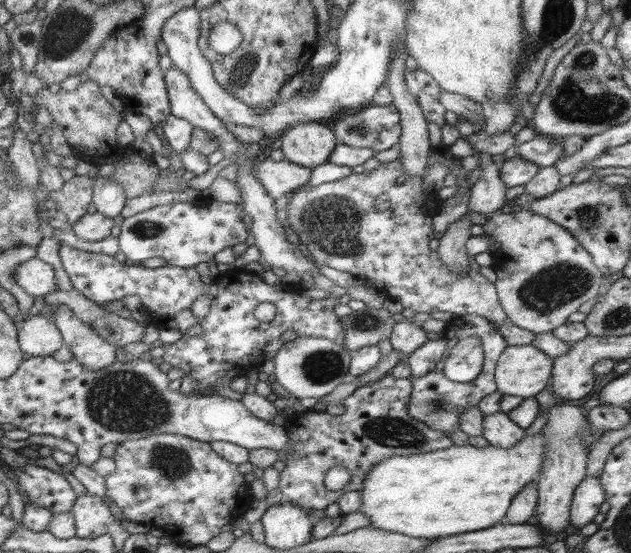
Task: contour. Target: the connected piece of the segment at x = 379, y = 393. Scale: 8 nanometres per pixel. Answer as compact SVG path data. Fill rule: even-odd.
M389 373L371 384L356 387L349 397L342 399L345 411L341 415L298 409L287 416L283 431L289 436L291 453L284 457L278 481L283 498L299 507L324 510L339 495L337 491L326 489L323 483L326 471L333 465L342 465L350 474L343 491L359 491L369 469L387 457L407 457L451 447L453 442L449 435L435 431L407 414L409 393L409 379L396 379Z

